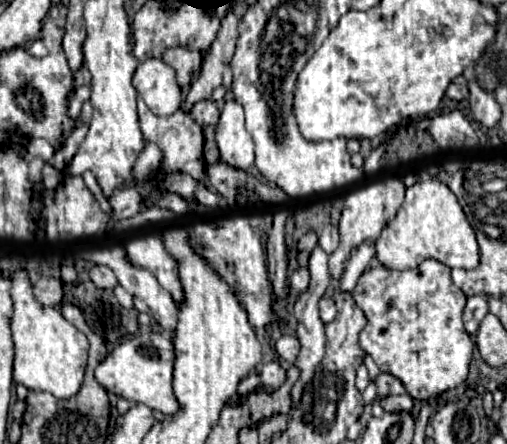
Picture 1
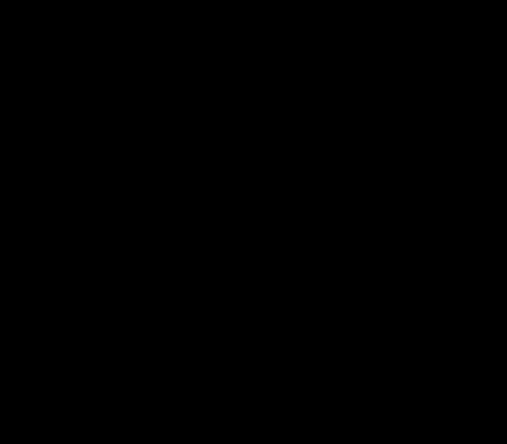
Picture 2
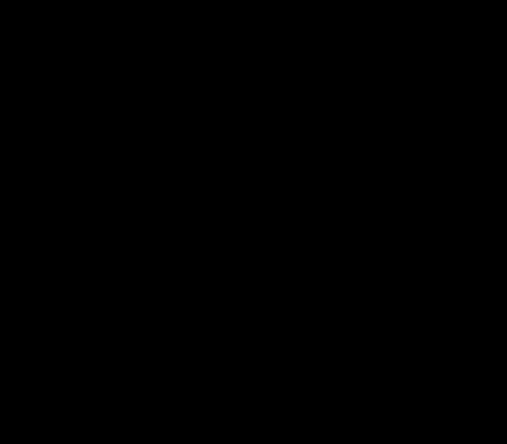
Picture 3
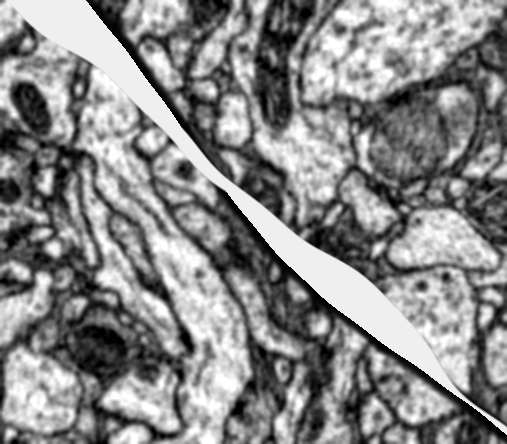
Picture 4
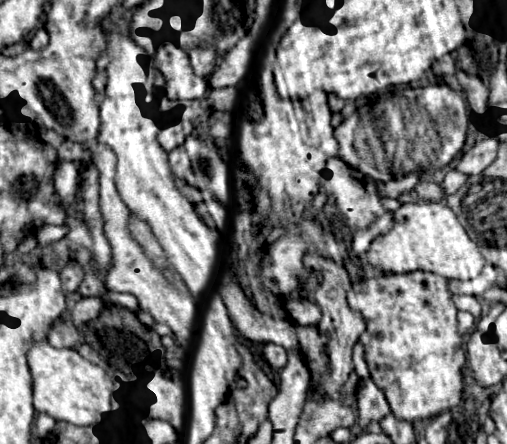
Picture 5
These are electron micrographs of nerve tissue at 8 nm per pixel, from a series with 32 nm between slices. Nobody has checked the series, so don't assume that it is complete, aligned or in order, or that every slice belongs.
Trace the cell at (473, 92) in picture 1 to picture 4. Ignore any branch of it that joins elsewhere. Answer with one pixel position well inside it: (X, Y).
(494, 88)

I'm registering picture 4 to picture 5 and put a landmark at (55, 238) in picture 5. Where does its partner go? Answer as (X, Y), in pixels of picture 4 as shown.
(46, 237)

